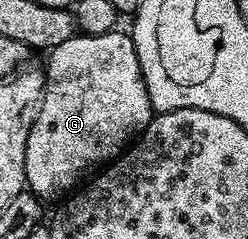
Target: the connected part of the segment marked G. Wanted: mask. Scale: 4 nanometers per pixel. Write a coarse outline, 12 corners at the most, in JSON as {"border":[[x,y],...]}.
{"border":[[132,35],[48,53],[28,191],[72,193],[155,115]]}

